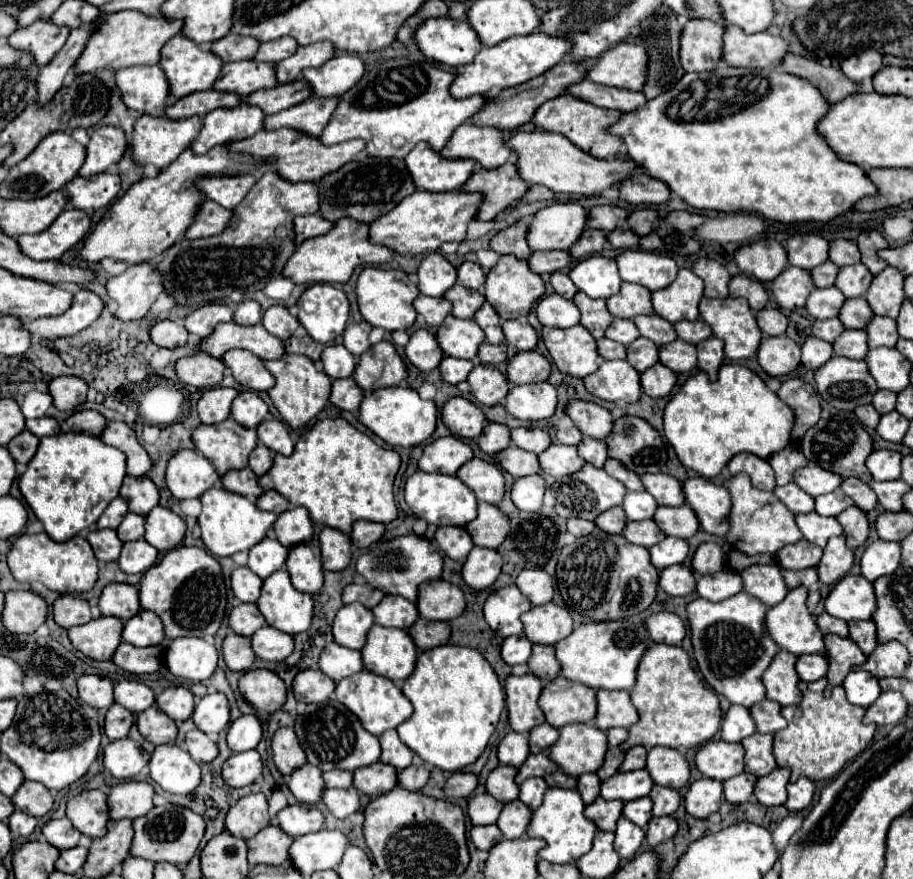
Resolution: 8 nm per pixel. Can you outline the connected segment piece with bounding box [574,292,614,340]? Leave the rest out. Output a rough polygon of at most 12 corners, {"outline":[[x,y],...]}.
{"outline":[[578,292],[574,304],[582,312],[580,324],[596,340],[604,338],[614,316],[606,300]]}

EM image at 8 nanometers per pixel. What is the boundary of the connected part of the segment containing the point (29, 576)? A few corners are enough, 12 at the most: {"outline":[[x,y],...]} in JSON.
{"outline":[[22,534],[8,552],[20,582],[86,592],[98,560],[84,536]]}

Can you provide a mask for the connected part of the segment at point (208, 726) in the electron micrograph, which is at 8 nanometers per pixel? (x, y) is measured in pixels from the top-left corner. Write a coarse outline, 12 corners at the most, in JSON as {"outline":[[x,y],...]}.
{"outline":[[220,692],[198,700],[196,726],[210,736],[230,722],[228,698]]}

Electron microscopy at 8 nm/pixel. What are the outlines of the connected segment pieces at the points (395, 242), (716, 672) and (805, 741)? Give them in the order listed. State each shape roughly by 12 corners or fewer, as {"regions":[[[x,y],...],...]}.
{"regions":[[[416,190],[370,222],[406,256],[462,242],[480,194]],[[746,592],[688,604],[704,680],[732,704],[766,698],[780,650]],[[800,682],[800,710],[774,736],[792,782],[832,780],[876,726],[842,686]]]}

